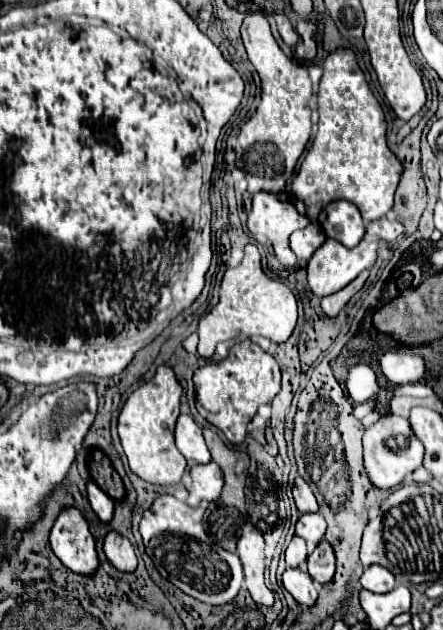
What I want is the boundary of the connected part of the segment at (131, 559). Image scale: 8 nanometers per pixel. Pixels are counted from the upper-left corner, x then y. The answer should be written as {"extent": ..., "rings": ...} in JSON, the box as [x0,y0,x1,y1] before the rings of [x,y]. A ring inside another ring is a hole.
{"extent":[103,532,137,572],"rings":[[[109,532],[105,538],[103,546],[109,562],[119,570],[119,572],[135,572],[137,568],[137,556],[127,538],[123,538],[117,532]]]}

